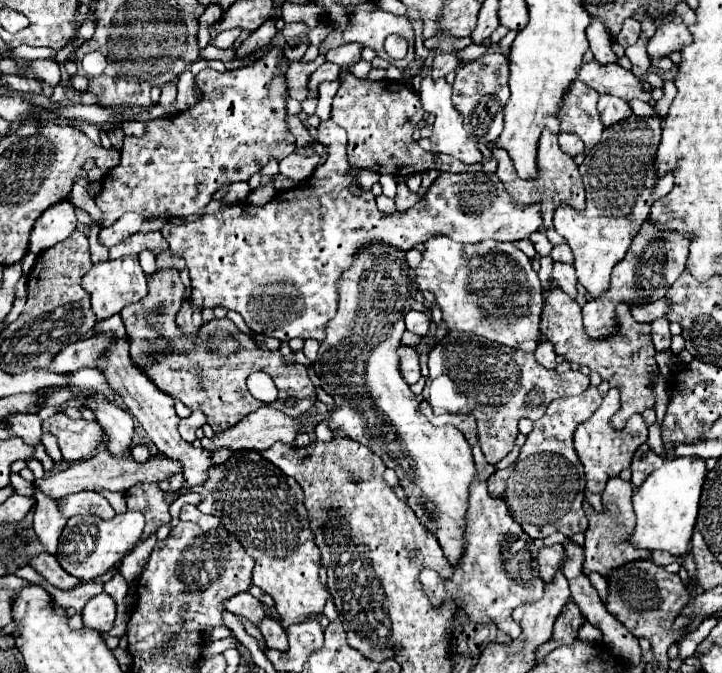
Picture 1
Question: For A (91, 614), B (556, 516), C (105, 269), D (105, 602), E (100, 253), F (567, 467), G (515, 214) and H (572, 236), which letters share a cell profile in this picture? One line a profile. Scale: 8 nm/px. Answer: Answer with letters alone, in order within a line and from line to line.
A D
B F
C
E
G
H

